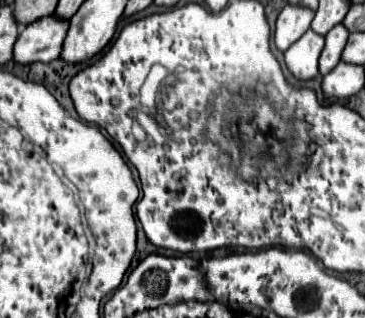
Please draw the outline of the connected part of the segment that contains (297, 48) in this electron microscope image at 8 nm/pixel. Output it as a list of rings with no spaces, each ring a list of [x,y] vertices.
[[[307,31],[301,39],[297,39],[287,51],[285,51],[285,63],[289,71],[297,79],[313,79],[317,71],[319,55],[325,47],[325,37],[317,35],[315,31]]]

